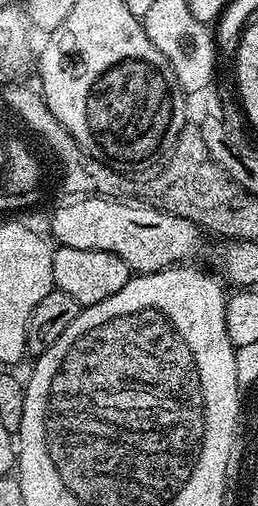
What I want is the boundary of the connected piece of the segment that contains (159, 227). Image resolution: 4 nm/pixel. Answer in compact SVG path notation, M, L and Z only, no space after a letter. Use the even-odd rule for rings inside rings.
M106 197L68 199L52 217L52 233L66 247L117 253L133 274L157 273L171 265L193 260L200 245L201 230L190 219L152 209L149 205L114 201Z

